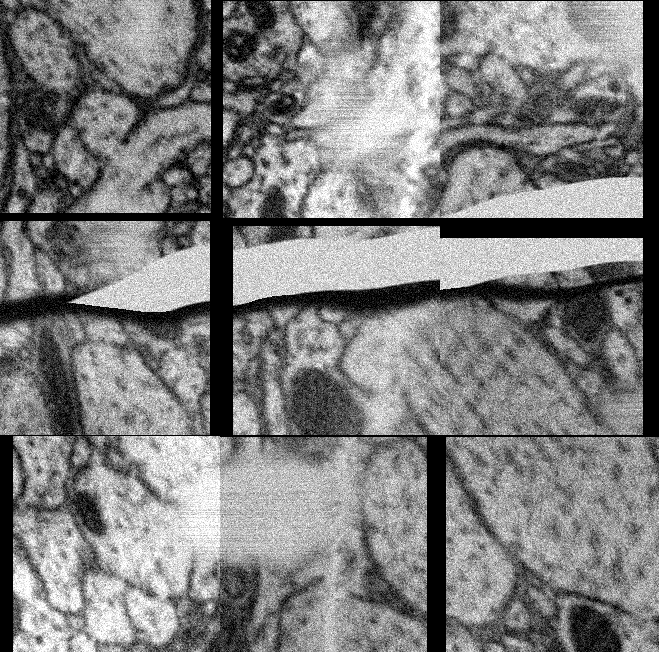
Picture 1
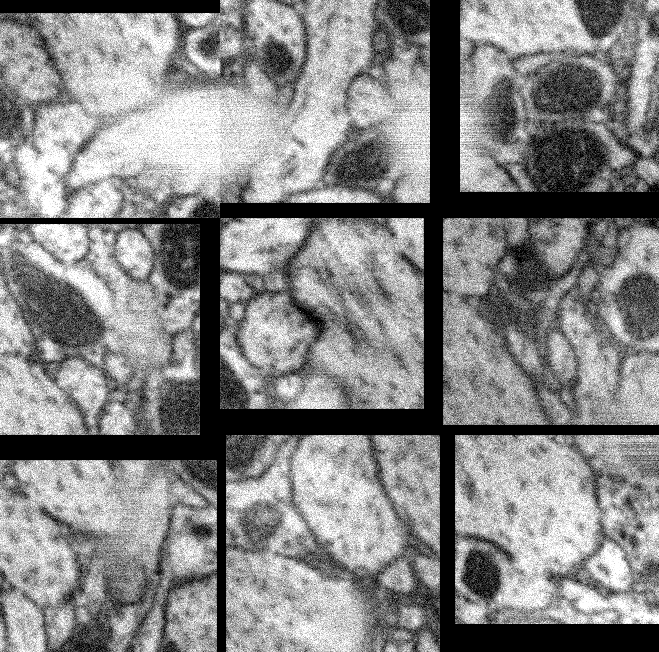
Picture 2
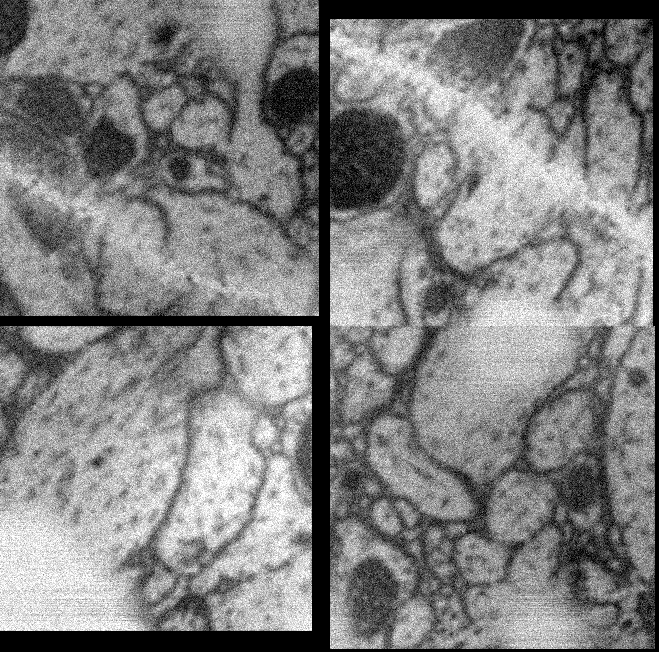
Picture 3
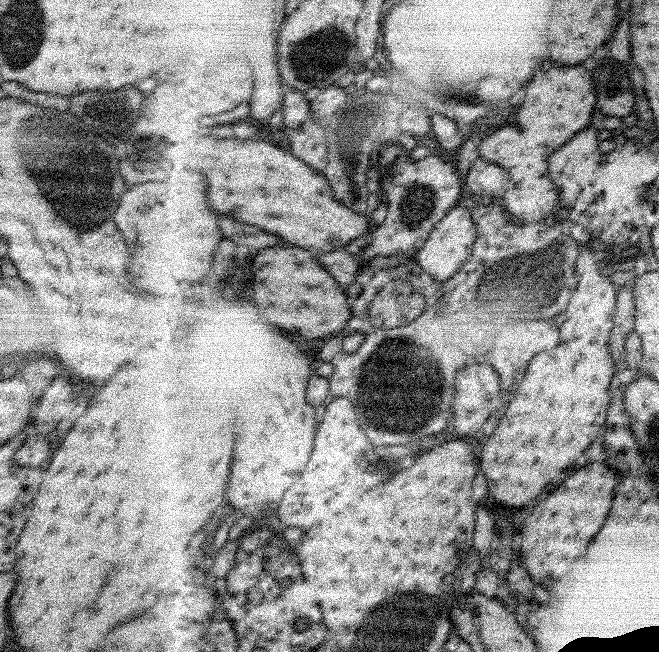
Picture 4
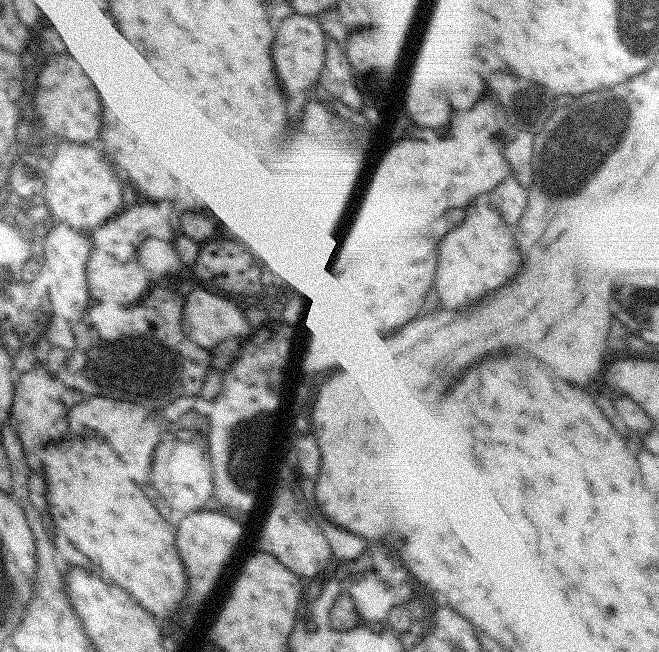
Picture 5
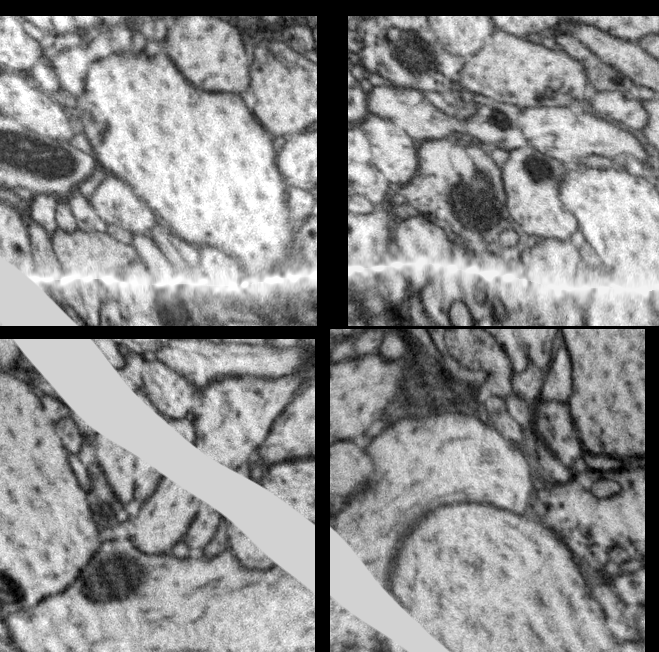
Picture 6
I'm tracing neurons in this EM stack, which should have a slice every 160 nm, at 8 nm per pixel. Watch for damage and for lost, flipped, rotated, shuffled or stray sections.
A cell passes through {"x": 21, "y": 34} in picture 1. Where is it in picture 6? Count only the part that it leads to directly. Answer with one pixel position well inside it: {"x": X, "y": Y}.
{"x": 210, "y": 51}

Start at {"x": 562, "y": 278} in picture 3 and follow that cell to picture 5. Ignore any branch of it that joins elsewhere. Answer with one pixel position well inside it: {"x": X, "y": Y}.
{"x": 130, "y": 639}

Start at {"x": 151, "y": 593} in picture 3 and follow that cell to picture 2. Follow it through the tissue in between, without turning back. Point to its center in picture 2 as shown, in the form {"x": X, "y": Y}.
{"x": 396, "y": 577}

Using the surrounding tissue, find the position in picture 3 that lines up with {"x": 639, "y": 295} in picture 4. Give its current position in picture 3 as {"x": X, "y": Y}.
{"x": 576, "y": 86}

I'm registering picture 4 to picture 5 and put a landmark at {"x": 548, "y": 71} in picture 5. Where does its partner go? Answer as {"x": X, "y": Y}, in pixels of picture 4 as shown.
{"x": 100, "y": 91}

